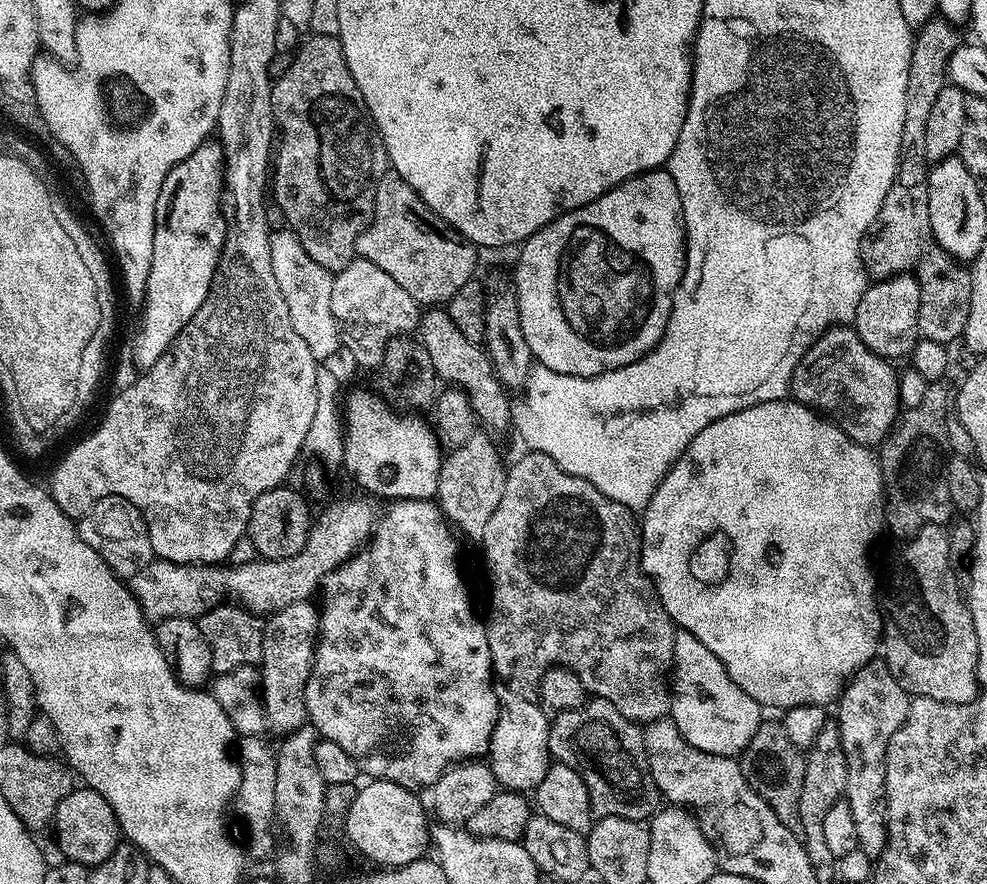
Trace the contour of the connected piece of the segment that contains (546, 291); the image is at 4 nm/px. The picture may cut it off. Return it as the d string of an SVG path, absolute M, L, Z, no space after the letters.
M653 170L631 176L629 180L602 194L594 202L570 210L559 216L557 220L542 226L519 245L518 251L520 251L520 257L516 260L514 287L522 334L526 338L526 346L530 346L533 361L558 374L571 376L597 376L603 372L618 370L622 366L642 359L647 352L650 352L662 338L666 330L666 322L670 318L672 295L675 294L684 273L684 215L680 205L678 186L674 186L674 178L667 170Z

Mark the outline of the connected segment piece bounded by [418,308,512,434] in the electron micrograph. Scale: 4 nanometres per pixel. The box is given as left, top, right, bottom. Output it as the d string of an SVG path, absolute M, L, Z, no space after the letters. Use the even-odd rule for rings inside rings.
M442 308L429 309L421 317L418 336L428 351L437 377L441 381L446 380L444 382L449 385L462 388L469 395L475 419L494 434L504 431L507 426L509 428L512 422L512 402L509 402L507 391L495 377L485 349L480 344L470 342Z

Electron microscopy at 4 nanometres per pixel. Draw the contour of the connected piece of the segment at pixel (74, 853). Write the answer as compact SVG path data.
M87 786L73 787L72 791L58 802L58 810L54 817L54 838L64 852L65 860L73 860L79 864L95 866L106 862L110 854L120 847L122 833L116 820L114 810L110 810L110 802L102 798L94 789Z

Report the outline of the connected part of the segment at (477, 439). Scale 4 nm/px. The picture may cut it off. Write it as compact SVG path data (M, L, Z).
M476 430L462 447L447 453L439 472L439 488L436 495L437 504L440 505L449 523L459 533L462 531L466 535L476 536L476 538L483 535L486 524L491 515L494 514L494 510L498 508L498 503L502 500L502 492L505 490L507 469L505 464L502 464L500 452L491 439L493 437L487 431Z

